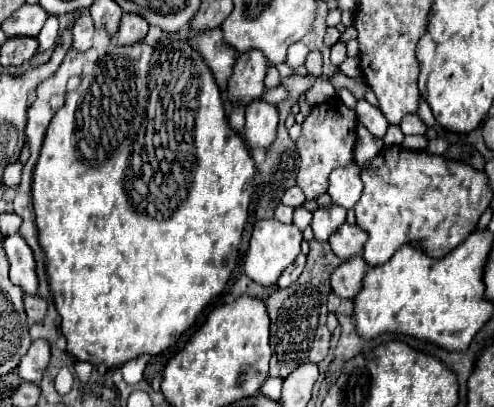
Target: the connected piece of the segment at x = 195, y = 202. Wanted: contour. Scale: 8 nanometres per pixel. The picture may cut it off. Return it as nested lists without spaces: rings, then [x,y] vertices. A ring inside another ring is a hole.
[[[177,36],[163,38],[157,46],[149,46],[147,42],[139,42],[133,46],[117,46],[113,48],[97,66],[89,78],[83,78],[79,88],[67,92],[67,104],[55,112],[45,140],[41,148],[41,156],[37,160],[33,172],[33,208],[35,208],[35,224],[39,232],[39,244],[47,258],[47,276],[49,288],[61,316],[61,332],[67,338],[67,352],[75,360],[89,362],[93,366],[105,364],[107,368],[119,368],[125,362],[149,354],[157,356],[165,348],[173,346],[181,334],[191,328],[199,316],[199,312],[217,298],[235,268],[235,260],[239,256],[241,234],[245,228],[249,198],[253,192],[253,176],[255,162],[245,146],[245,140],[229,126],[225,120],[223,96],[215,84],[215,78],[201,54],[185,40]],[[151,132],[151,144],[159,144],[159,158],[151,158],[151,150],[143,146],[143,134]]]

